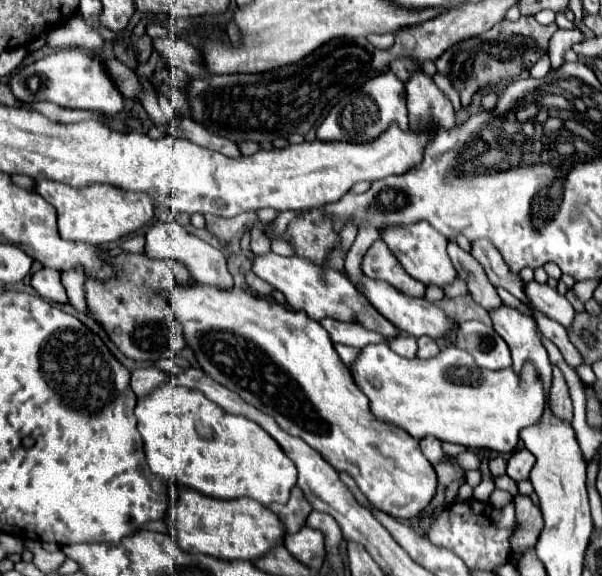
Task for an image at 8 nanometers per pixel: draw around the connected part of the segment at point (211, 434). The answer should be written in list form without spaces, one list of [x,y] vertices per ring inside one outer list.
[[[165,382],[159,388],[155,388],[155,392],[149,392],[147,396],[139,398],[135,406],[135,418],[137,418],[137,430],[143,438],[147,468],[153,474],[163,476],[173,484],[189,486],[211,498],[235,500],[249,496],[265,506],[269,506],[271,502],[287,504],[289,492],[297,482],[295,464],[283,452],[283,448],[253,420],[229,414],[215,402],[207,400],[199,390],[189,390],[173,382]]]

